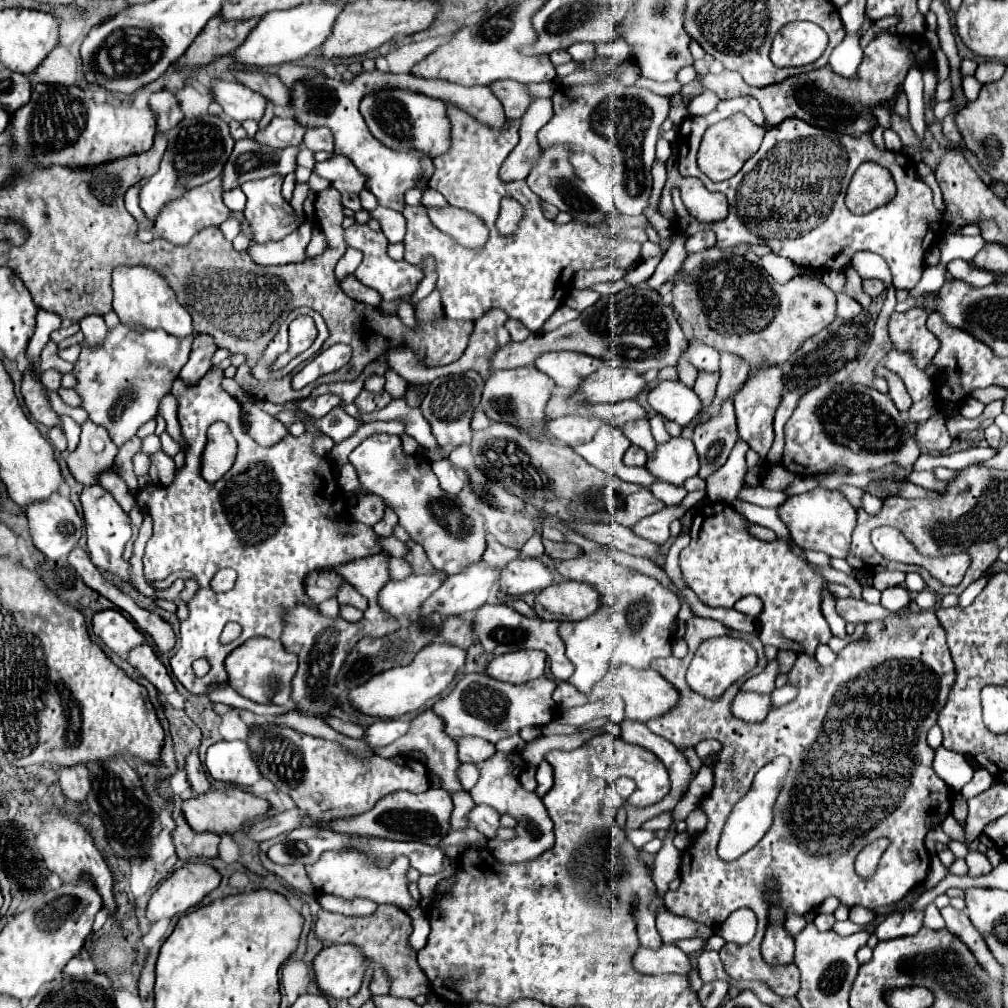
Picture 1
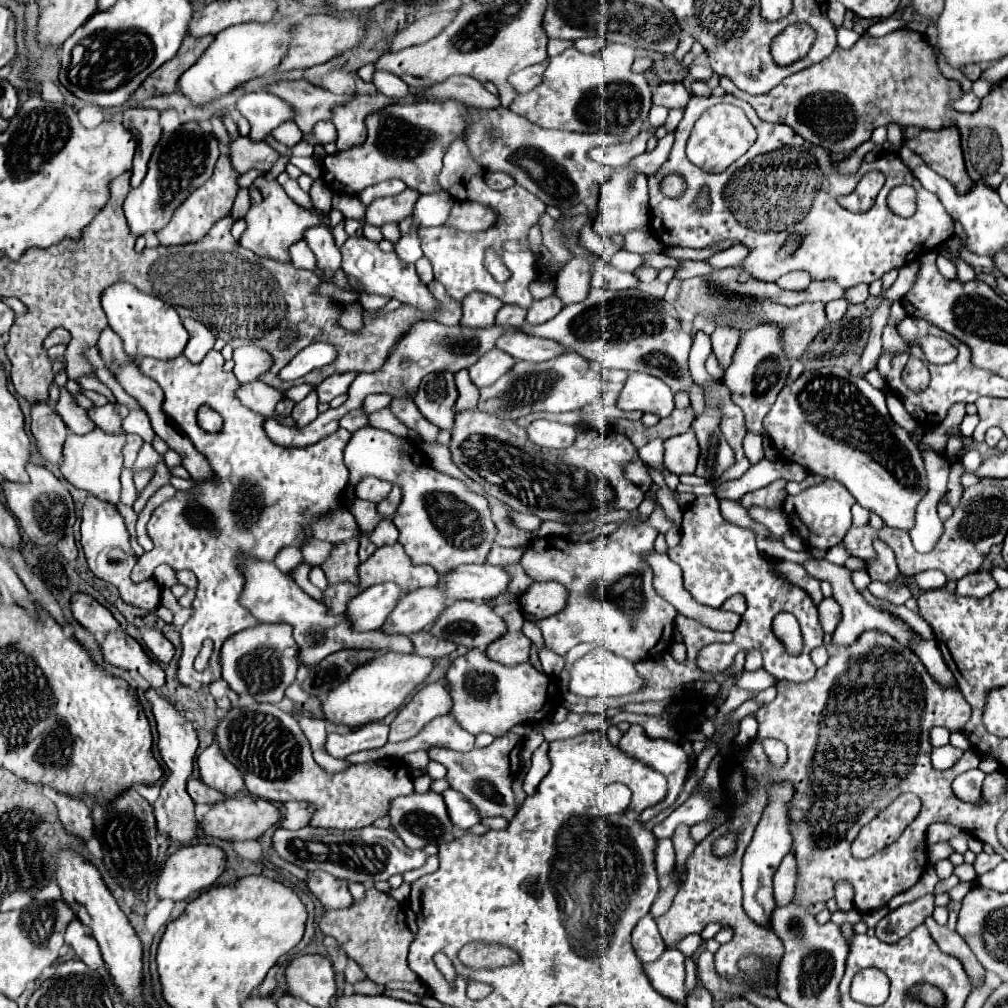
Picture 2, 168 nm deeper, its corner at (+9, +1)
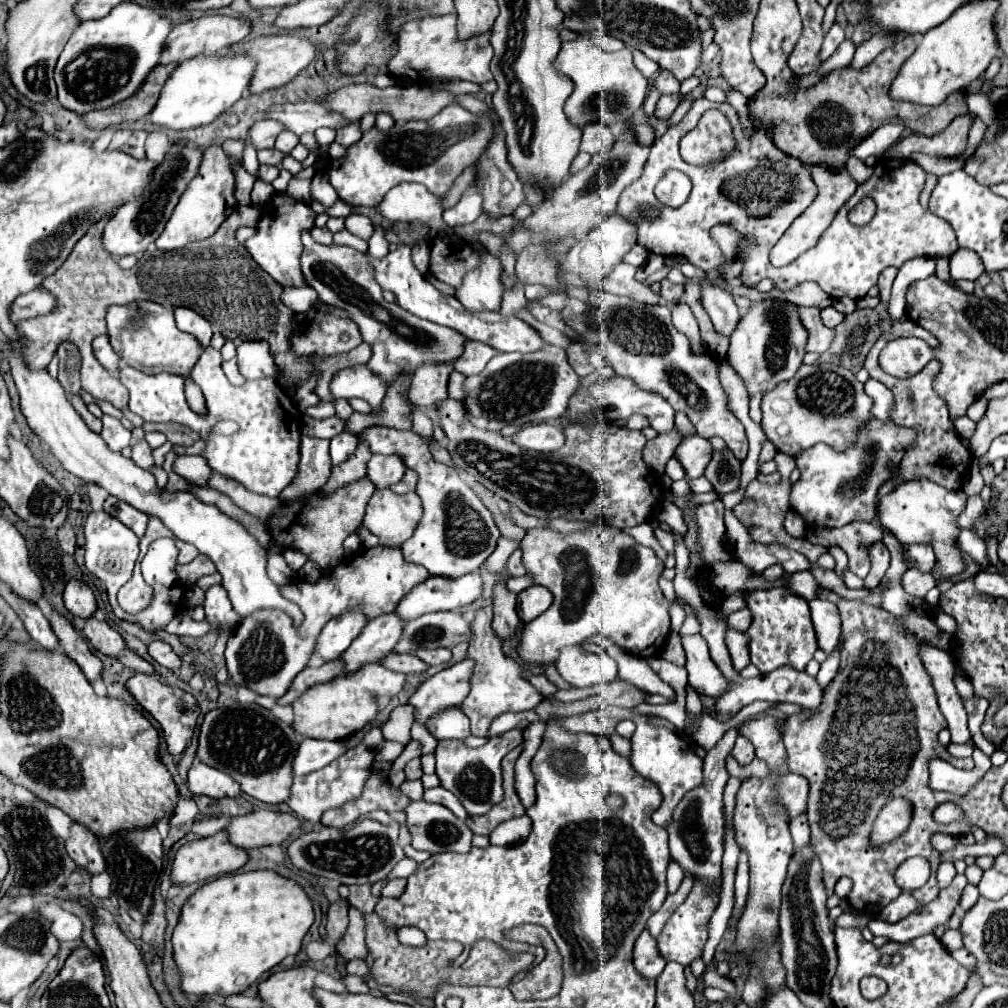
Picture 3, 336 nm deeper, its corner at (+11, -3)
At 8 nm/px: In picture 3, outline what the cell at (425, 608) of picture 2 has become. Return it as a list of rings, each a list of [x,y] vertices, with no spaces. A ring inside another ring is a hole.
[[[395,612],[373,618],[343,652],[343,662],[347,664],[345,674],[359,670],[363,664],[381,660],[401,640],[403,628],[405,620],[399,618],[399,614]]]

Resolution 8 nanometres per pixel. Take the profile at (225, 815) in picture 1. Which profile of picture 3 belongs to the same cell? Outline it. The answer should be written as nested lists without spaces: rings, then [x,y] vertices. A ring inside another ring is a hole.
[[[259,808],[245,816],[231,818],[223,830],[227,832],[227,838],[233,846],[259,848],[281,844],[299,830],[299,824],[301,822],[293,814]]]

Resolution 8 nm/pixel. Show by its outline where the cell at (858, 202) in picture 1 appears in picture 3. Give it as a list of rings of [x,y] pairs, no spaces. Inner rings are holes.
[[[867,196],[867,198],[863,198],[863,200],[849,212],[849,222],[855,224],[855,226],[863,226],[863,224],[867,224],[867,222],[873,218],[873,214],[875,214],[875,204],[873,204],[873,200]]]

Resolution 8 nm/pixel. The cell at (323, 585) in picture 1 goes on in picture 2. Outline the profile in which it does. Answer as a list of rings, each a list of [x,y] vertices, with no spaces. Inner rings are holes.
[[[285,548],[285,550],[281,550],[281,554],[277,554],[277,560],[275,560],[277,568],[283,570],[283,572],[287,572],[287,574],[295,566],[299,566],[301,562],[303,562],[303,556],[301,556],[301,550],[297,550],[297,548]]]

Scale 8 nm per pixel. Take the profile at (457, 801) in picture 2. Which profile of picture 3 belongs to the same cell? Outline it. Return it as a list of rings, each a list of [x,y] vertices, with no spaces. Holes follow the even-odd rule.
[[[439,786],[439,788],[431,788],[431,790],[425,790],[425,794],[423,794],[423,798],[427,800],[427,802],[435,802],[435,804],[443,804],[445,808],[449,808],[459,820],[467,820],[467,810],[463,808],[463,804],[453,796],[453,792],[449,792],[449,790],[445,790],[443,786]]]

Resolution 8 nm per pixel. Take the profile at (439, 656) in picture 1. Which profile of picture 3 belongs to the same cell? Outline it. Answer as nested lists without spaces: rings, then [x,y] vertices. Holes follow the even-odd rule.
[[[365,664],[357,672],[337,676],[331,680],[331,684],[319,684],[311,690],[307,690],[297,704],[295,710],[295,722],[293,728],[299,734],[305,734],[309,738],[325,738],[325,740],[345,740],[351,734],[359,732],[365,724],[373,722],[375,716],[381,710],[381,700],[395,698],[403,686],[405,686],[405,674],[393,672],[381,664]]]

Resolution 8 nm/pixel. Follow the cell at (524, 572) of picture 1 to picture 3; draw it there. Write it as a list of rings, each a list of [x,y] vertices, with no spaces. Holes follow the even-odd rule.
[[[469,572],[461,578],[445,578],[445,576],[429,576],[423,584],[415,586],[397,606],[397,612],[403,616],[403,620],[415,620],[421,614],[427,612],[439,612],[439,610],[455,610],[469,606],[471,602],[479,600],[483,596],[483,582],[479,572]]]

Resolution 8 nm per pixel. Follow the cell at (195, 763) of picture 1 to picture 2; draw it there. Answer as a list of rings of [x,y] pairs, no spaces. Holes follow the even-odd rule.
[[[189,780],[187,782],[187,792],[195,802],[203,802],[203,804],[217,804],[221,800],[225,800],[227,796],[205,786],[201,780]]]

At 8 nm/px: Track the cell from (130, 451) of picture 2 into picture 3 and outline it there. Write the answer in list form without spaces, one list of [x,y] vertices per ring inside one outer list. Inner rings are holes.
[[[139,440],[137,444],[131,446],[131,460],[139,466],[139,468],[151,468],[153,466],[153,458],[151,458],[151,448],[145,440]]]

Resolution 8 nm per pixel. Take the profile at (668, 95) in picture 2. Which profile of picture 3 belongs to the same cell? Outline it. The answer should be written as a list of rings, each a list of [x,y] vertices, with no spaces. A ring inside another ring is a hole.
[[[665,70],[655,78],[653,88],[655,88],[661,96],[679,94],[679,82],[675,80],[675,76],[671,76],[671,72],[665,72]]]

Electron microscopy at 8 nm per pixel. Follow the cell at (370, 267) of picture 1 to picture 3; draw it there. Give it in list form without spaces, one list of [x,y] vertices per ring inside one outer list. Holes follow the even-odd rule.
[[[399,246],[395,252],[389,252],[385,258],[381,260],[375,260],[375,258],[369,258],[369,264],[373,268],[373,276],[375,276],[375,282],[383,288],[383,290],[389,290],[395,294],[397,298],[397,304],[423,318],[423,320],[429,320],[429,322],[435,322],[435,324],[441,324],[441,326],[449,326],[457,332],[463,332],[469,340],[477,340],[477,342],[483,342],[499,352],[537,352],[545,346],[545,340],[541,338],[541,334],[529,326],[527,322],[511,316],[511,318],[505,318],[505,316],[499,316],[499,312],[467,312],[457,298],[447,298],[443,296],[441,292],[437,292],[437,288],[433,288],[419,272],[417,268],[413,266],[411,262],[411,248],[409,246]]]

